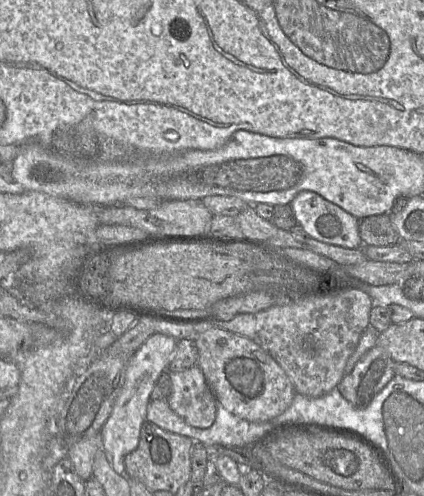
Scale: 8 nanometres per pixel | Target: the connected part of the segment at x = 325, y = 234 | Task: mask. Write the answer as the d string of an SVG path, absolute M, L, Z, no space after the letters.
M301 191L290 205L297 224L310 237L349 249L362 247L360 220L318 193Z

